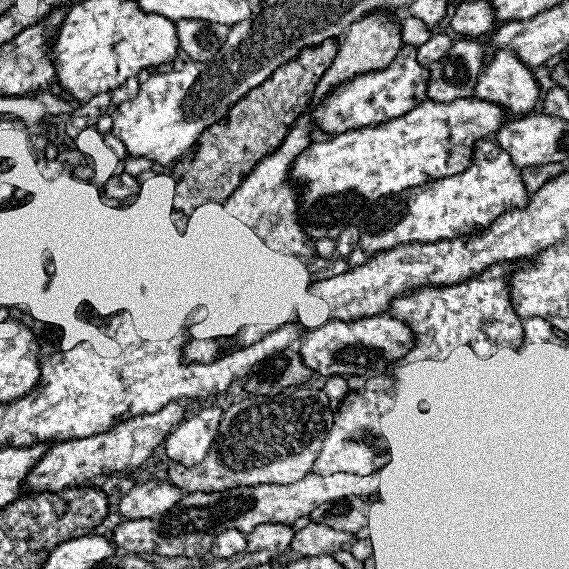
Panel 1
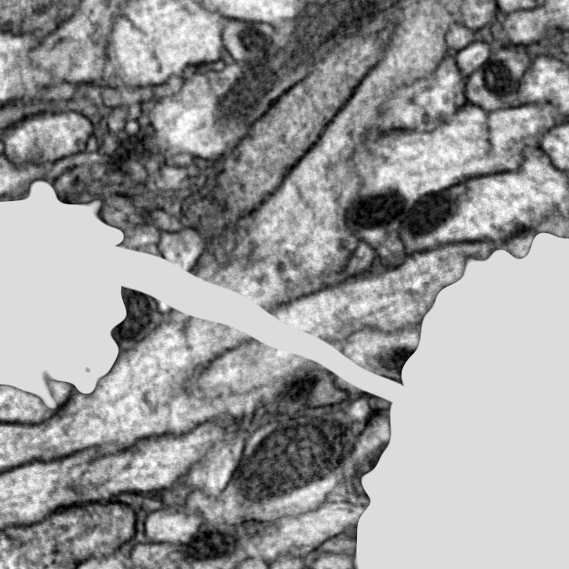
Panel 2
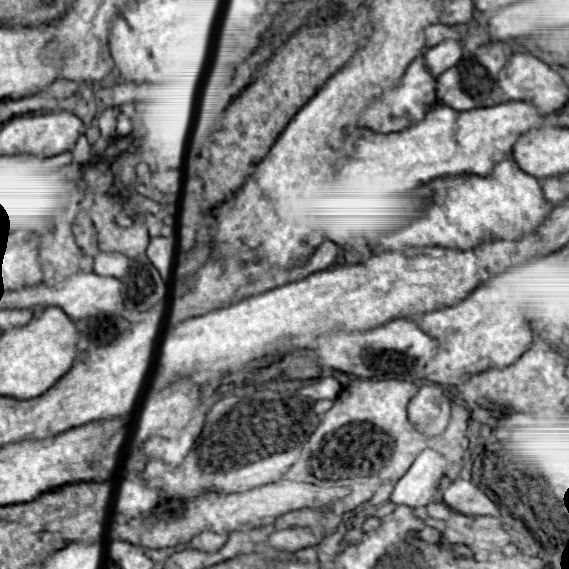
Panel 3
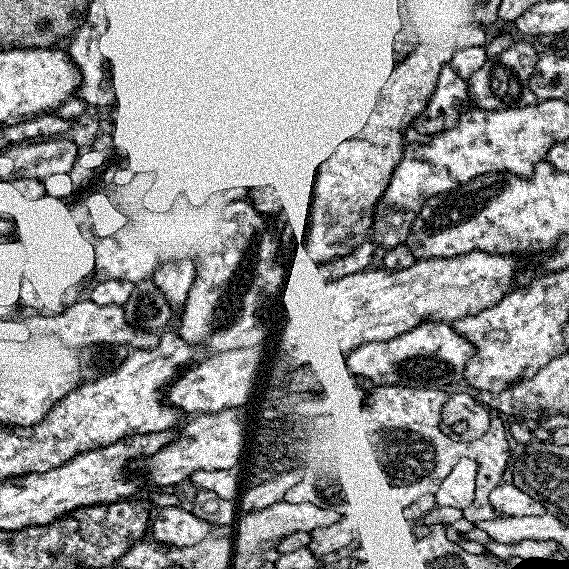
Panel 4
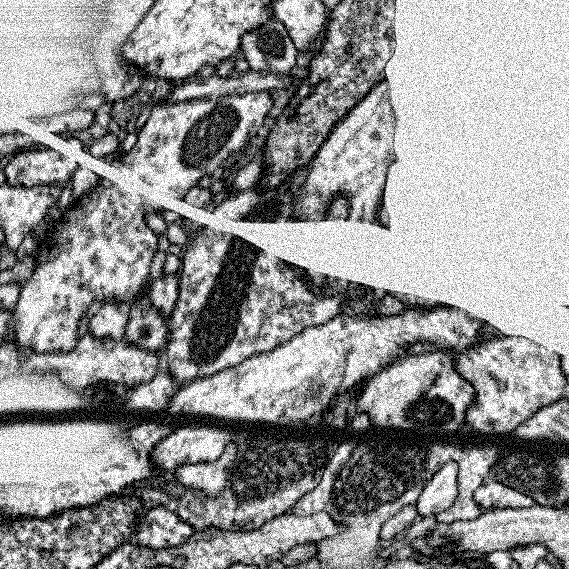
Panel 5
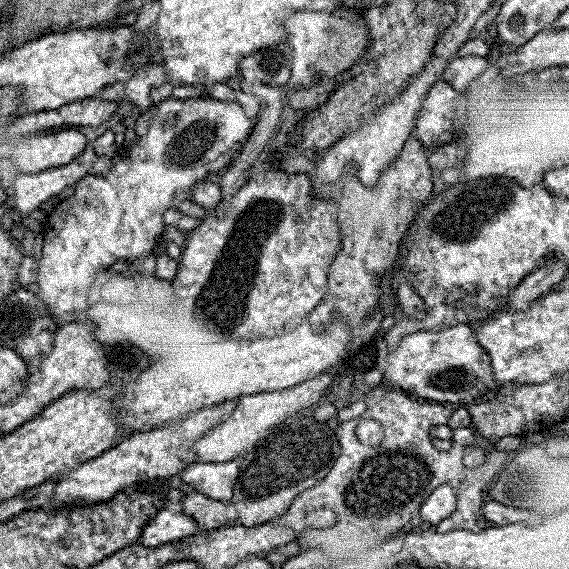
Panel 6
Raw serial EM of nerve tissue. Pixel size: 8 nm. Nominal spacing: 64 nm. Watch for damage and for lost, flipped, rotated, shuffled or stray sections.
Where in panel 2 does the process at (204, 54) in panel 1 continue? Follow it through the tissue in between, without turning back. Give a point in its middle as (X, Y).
(245, 42)

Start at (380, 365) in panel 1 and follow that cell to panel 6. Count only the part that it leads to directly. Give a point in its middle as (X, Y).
(449, 367)

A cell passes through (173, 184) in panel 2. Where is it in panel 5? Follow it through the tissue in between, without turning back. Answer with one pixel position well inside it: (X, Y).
(197, 197)

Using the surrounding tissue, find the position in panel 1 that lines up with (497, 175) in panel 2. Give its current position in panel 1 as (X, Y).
(456, 175)

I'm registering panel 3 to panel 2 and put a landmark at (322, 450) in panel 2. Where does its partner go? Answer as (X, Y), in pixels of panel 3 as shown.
(288, 423)

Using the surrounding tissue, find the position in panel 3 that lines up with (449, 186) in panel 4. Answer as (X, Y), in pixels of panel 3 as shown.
(406, 186)

